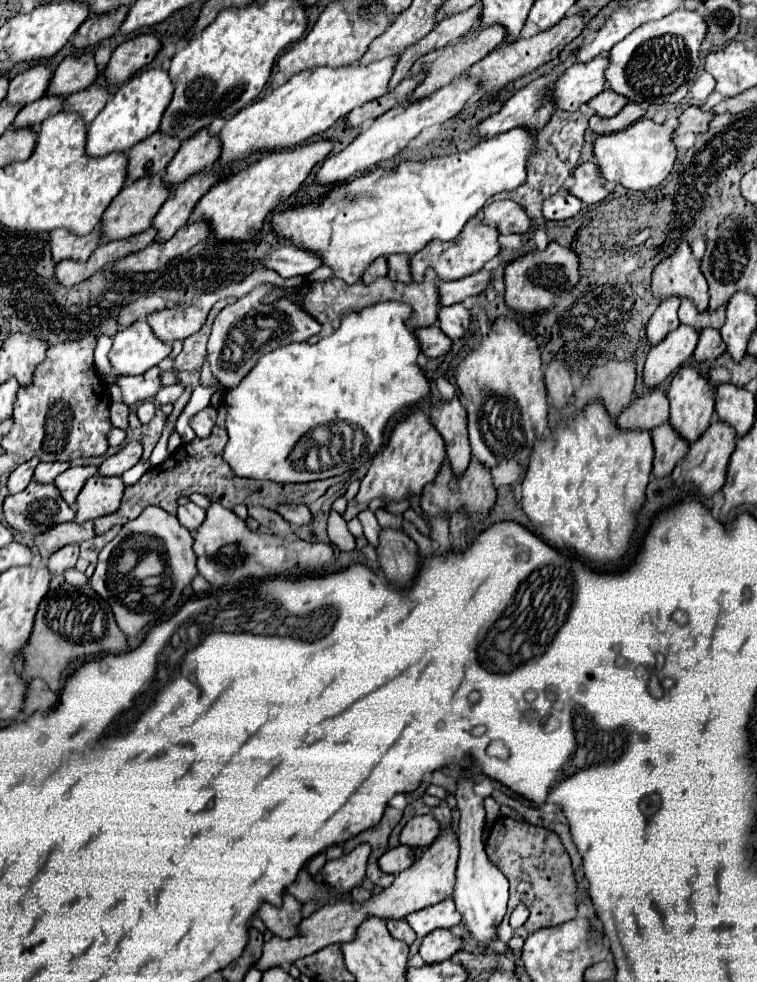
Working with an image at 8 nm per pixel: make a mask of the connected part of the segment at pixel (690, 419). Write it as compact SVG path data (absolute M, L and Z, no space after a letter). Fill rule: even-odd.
M686 363L682 365L676 375L672 377L670 389L668 389L668 399L670 399L670 423L672 427L688 441L696 441L710 425L712 413L714 413L714 387L710 385L708 377L702 375L696 363Z

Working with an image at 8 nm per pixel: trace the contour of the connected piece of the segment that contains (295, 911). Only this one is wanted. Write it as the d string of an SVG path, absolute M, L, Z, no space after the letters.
M284 895L284 905L278 909L270 903L264 903L258 911L258 917L272 931L272 935L282 939L292 939L300 935L298 925L302 917L302 903L298 903L292 895Z

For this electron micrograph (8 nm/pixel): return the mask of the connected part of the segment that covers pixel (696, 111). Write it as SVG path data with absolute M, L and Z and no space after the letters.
M688 107L680 117L678 117L678 127L674 131L674 135L682 135L682 133L704 133L708 129L708 123L714 115L710 111L704 111L702 107Z

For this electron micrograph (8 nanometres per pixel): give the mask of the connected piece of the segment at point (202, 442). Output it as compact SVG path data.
M214 427L212 433L206 439L196 437L192 443L178 447L164 463L160 463L160 465L152 467L148 473L144 473L138 483L126 487L122 505L120 505L120 509L116 513L98 517L94 521L96 535L106 533L114 525L124 525L124 523L132 521L148 505L162 507L164 511L174 515L176 509L178 509L178 503L176 503L178 497L188 497L192 493L200 493L200 495L208 497L210 501L216 501L220 505L228 507L228 509L232 509L238 503L242 503L246 507L262 505L266 509L276 509L278 505L286 505L286 503L304 503L304 505L308 505L308 503L316 501L330 485L336 483L336 479L324 479L324 481L312 481L312 483L280 485L280 483L272 483L272 481L236 477L232 473L230 465L222 459L222 449L226 447L226 441L228 441L226 431L222 427Z

